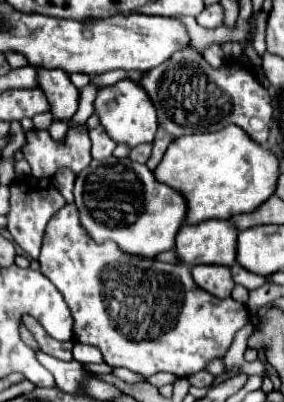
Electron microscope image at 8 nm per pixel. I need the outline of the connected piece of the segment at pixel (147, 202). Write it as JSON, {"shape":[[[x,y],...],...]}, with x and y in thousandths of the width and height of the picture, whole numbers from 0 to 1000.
{"shape":[[[394,386],[366,400],[324,400],[289,430],[275,430],[261,490],[282,555],[338,604],[387,595],[430,624],[493,639],[542,639],[570,624],[613,619],[620,575],[655,535],[648,490],[556,455],[514,410],[479,405],[458,391],[415,396]]]}

